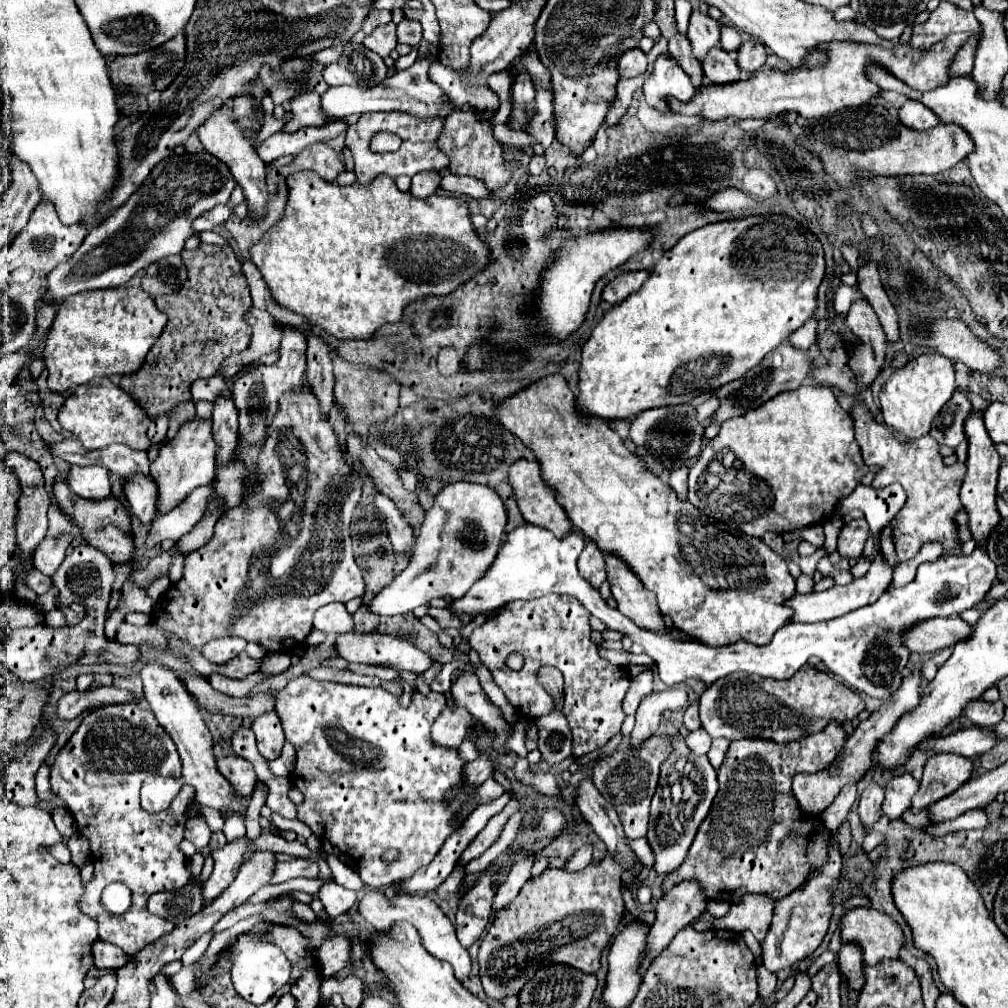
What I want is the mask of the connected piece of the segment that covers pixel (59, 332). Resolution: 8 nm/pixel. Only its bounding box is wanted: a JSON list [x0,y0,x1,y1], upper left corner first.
[44,270,166,392]

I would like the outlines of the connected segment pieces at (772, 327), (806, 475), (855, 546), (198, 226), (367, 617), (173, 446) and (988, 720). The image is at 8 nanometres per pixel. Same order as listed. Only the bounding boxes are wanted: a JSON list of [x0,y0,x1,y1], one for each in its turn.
[[576,214,824,422],[688,384,868,538],[838,518,868,558],[192,204,232,232],[354,604,380,634],[150,418,216,516],[962,698,1004,730]]

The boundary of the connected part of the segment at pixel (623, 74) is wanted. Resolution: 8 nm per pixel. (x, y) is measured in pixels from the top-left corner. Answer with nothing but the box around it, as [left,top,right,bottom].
[618,48,646,78]

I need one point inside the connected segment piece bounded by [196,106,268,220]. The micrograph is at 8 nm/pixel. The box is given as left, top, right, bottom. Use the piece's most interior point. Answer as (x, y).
(220, 137)

